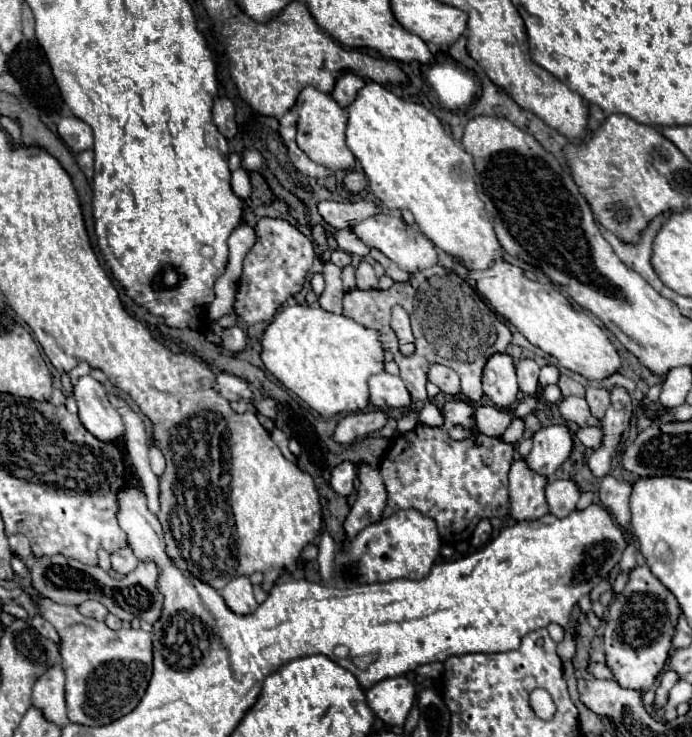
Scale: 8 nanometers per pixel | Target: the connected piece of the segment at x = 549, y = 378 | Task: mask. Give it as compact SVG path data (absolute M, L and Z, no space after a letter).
M545 365L543 369L541 369L541 377L539 377L539 383L541 385L551 385L551 383L557 383L557 379L559 379L559 369L557 367L553 367L553 365Z

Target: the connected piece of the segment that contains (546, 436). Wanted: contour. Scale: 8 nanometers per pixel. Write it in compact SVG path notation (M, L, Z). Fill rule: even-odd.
M549 425L533 435L531 453L525 457L529 469L539 475L553 475L571 455L573 439L565 425Z

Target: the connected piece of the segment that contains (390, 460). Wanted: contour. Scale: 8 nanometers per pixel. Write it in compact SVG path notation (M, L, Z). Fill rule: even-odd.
M449 401L445 405L443 411L443 419L445 425L443 427L425 427L425 425L417 425L415 431L401 435L397 439L397 443L391 447L391 451L387 453L385 461L381 463L381 475L387 487L387 507L385 507L385 517L389 517L391 513L399 511L399 509L419 509L425 515L433 517L437 521L439 527L439 535L441 540L446 544L456 544L457 541L469 539L476 525L489 515L491 517L505 517L509 513L509 497L507 497L507 475L509 475L509 467L513 463L513 455L515 455L515 447L503 443L501 439L493 439L493 437L485 437L479 431L473 431L473 435L465 441L453 441L447 435L447 429L461 423L469 429L475 429L475 419L473 419L473 407L467 405L465 401Z

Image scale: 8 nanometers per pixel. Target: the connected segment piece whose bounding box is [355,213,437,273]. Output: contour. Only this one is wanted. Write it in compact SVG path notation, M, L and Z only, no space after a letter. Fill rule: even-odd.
M379 213L379 215L373 215L373 217L357 223L357 225L355 225L355 233L357 233L357 237L359 237L365 245L379 249L381 253L385 253L391 261L395 261L395 263L397 263L403 271L407 271L407 273L423 271L423 269L429 269L429 267L437 265L435 245L433 245L417 227L407 225L403 219L397 219L397 217Z

